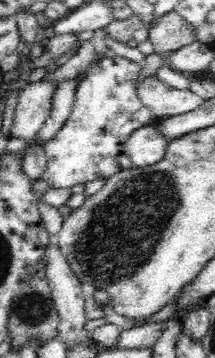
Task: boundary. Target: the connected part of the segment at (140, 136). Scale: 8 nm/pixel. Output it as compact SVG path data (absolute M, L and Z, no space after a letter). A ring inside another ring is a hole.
M154 121L151 125L136 129L128 137L125 149L133 166L142 168L160 162L164 158L167 143Z

